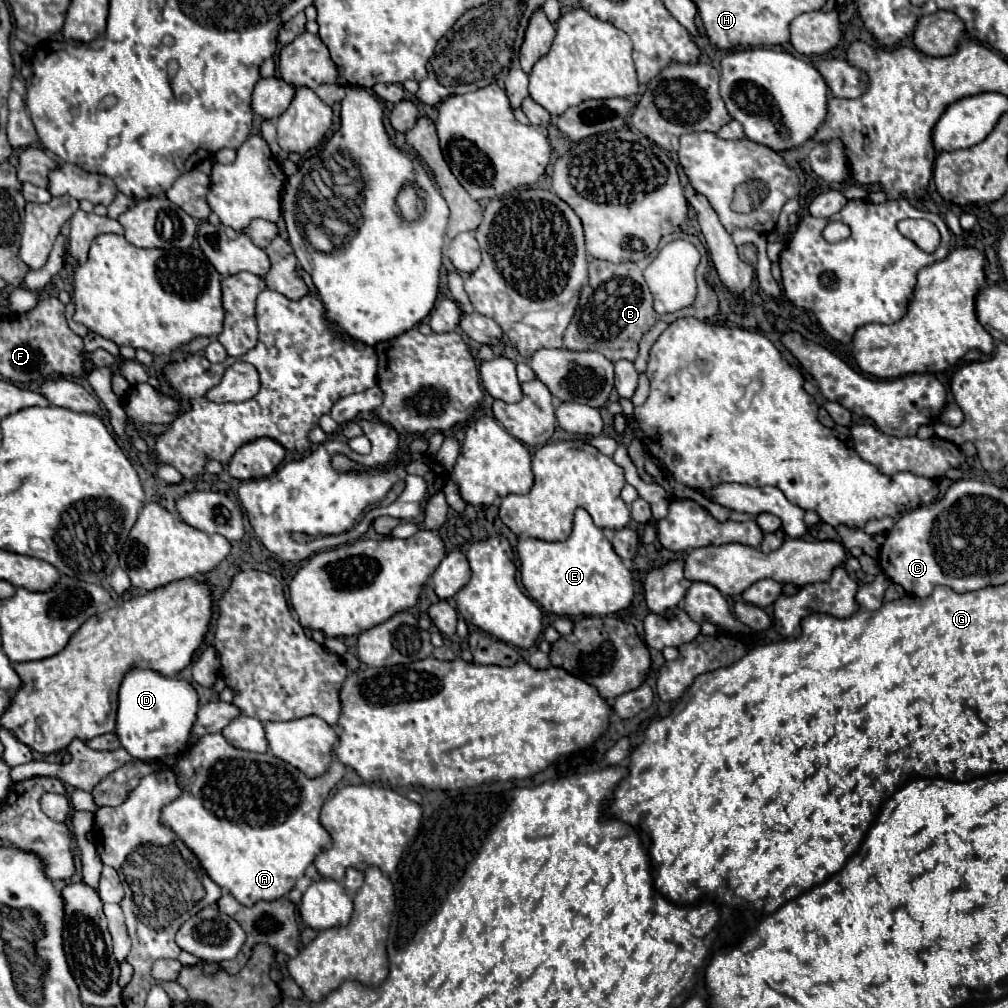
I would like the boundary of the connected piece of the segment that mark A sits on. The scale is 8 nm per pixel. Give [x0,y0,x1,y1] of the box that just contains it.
[162,733,346,907]

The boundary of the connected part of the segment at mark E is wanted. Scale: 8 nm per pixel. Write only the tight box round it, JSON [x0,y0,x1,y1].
[518,509,634,617]

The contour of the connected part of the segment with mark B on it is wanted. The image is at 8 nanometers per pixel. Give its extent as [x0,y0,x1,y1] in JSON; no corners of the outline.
[564,259,662,361]

